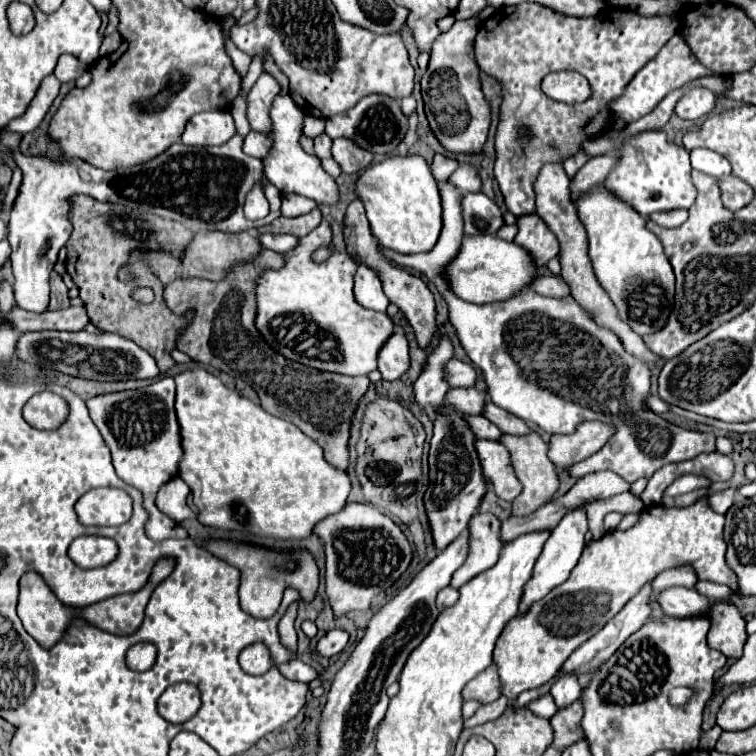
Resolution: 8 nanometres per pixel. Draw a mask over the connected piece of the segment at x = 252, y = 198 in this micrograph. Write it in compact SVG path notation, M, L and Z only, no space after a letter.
M251 188L245 200L245 216L249 220L259 220L265 218L269 213L269 203L261 188Z

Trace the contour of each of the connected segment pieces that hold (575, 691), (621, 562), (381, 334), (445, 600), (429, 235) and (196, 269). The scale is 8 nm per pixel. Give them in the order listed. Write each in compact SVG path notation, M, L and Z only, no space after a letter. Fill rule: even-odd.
M561 674L553 686L551 686L551 696L555 698L559 708L569 706L571 702L575 702L581 696L581 688L577 684L577 676L571 674Z
M699 500L687 508L651 506L639 514L639 522L633 528L625 532L607 532L601 540L587 544L571 576L563 584L559 584L559 588L553 588L543 600L531 604L531 608L525 614L515 616L509 622L509 626L501 632L493 650L493 664L497 666L499 680L503 680L503 696L515 700L521 692L535 690L547 684L559 672L559 668L575 648L579 648L583 642L595 636L595 632L599 632L599 628L603 628L603 624L607 624L607 620L611 620L627 604L627 600L639 592L639 588L645 582L653 580L659 572L667 568L691 564L699 580L727 584L731 590L739 588L739 584L735 584L735 574L725 564L727 546L723 540L723 524L725 516L713 512L707 506L707 500Z
M321 222L313 232L299 240L299 248L295 252L285 252L285 266L281 270L267 268L257 276L255 296L257 296L257 316L255 328L265 338L265 342L279 354L287 356L289 360L307 364L311 368L347 374L347 376L367 376L371 370L377 368L377 352L383 342L393 332L393 322L385 312L365 310L353 298L353 276L357 270L357 262L349 256L339 252L331 242L331 224ZM319 248L329 248L331 256L325 262L315 262L313 254Z
M447 586L447 588L443 588L443 590L437 594L437 608L443 610L445 606L451 606L457 598L459 598L459 592L457 592L455 588Z
M391 156L369 166L355 182L377 242L399 254L429 252L441 232L441 196L429 164L421 156Z
M209 232L209 234L195 234L193 240L185 248L185 256L181 260L181 278L205 278L205 280L221 280L225 270L235 262L247 262L257 256L261 244L249 232L229 234L229 232Z

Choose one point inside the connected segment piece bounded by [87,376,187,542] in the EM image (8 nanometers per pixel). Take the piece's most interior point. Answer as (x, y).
(140, 427)

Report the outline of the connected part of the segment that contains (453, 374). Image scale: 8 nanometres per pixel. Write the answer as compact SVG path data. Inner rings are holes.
M451 358L447 362L447 368L443 368L443 374L447 376L447 384L451 384L451 388L455 386L469 388L475 384L475 368L457 358Z

